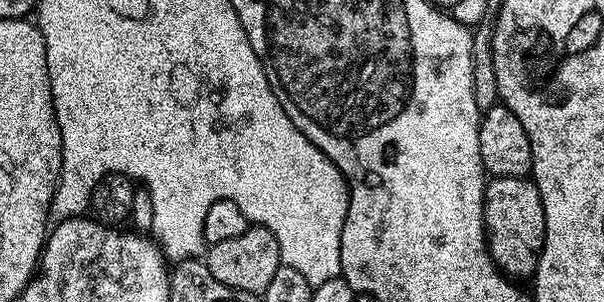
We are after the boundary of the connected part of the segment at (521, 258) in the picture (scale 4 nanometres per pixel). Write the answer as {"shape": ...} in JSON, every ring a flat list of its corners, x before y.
{"shape":[[496,176,483,189,483,224,487,228,487,249,493,262,508,278,534,277,545,238,545,214,534,179,526,176]]}

